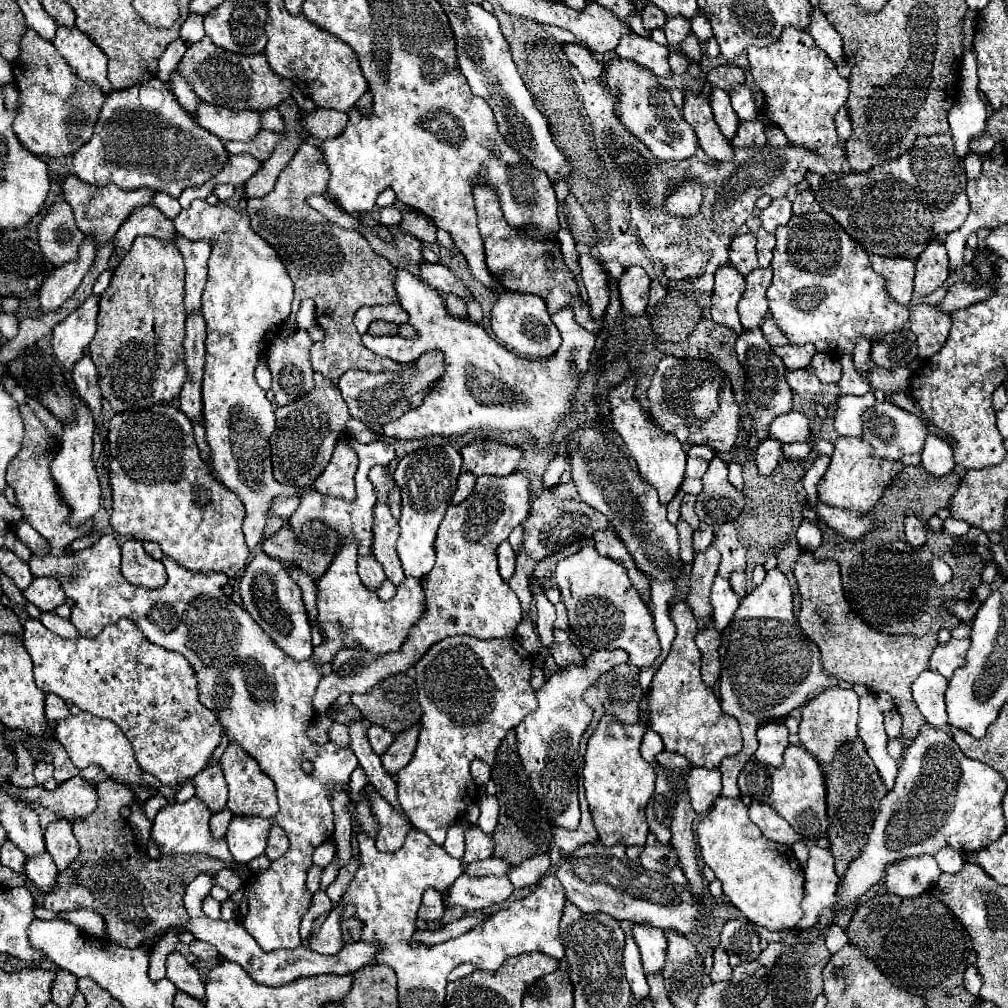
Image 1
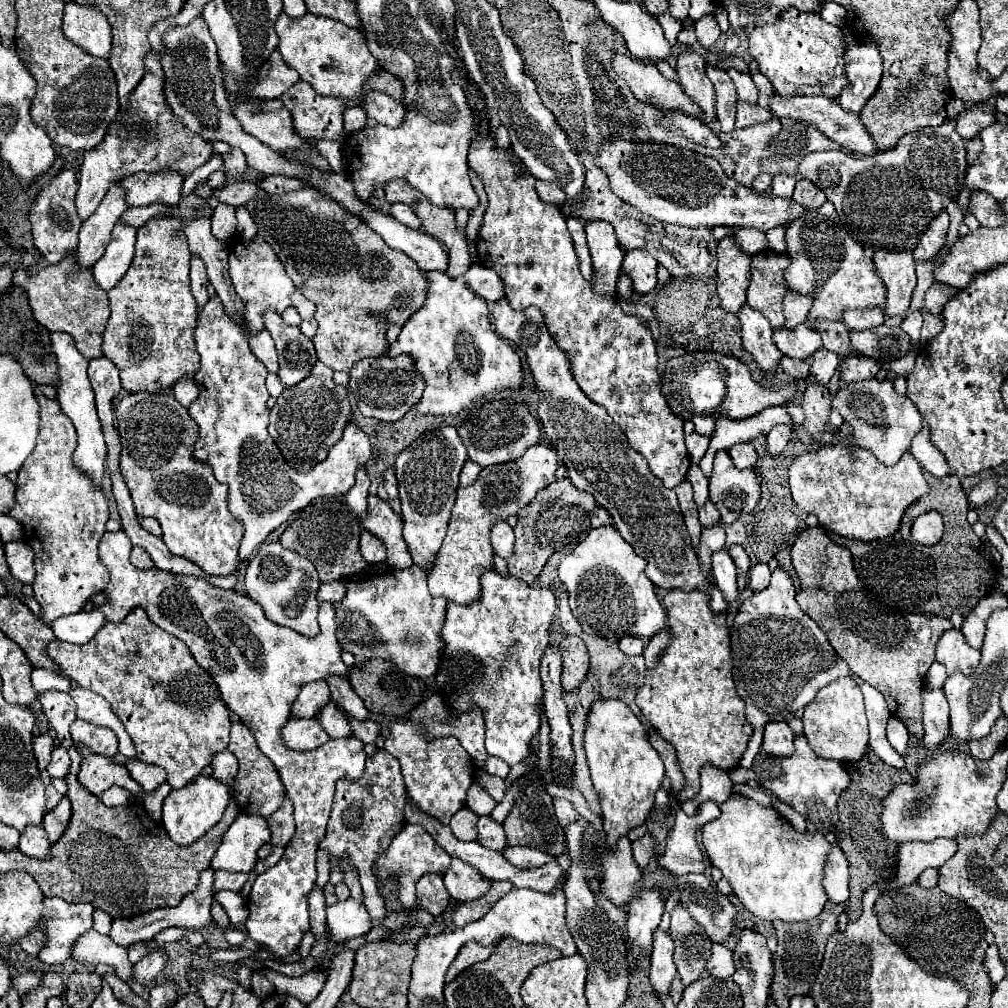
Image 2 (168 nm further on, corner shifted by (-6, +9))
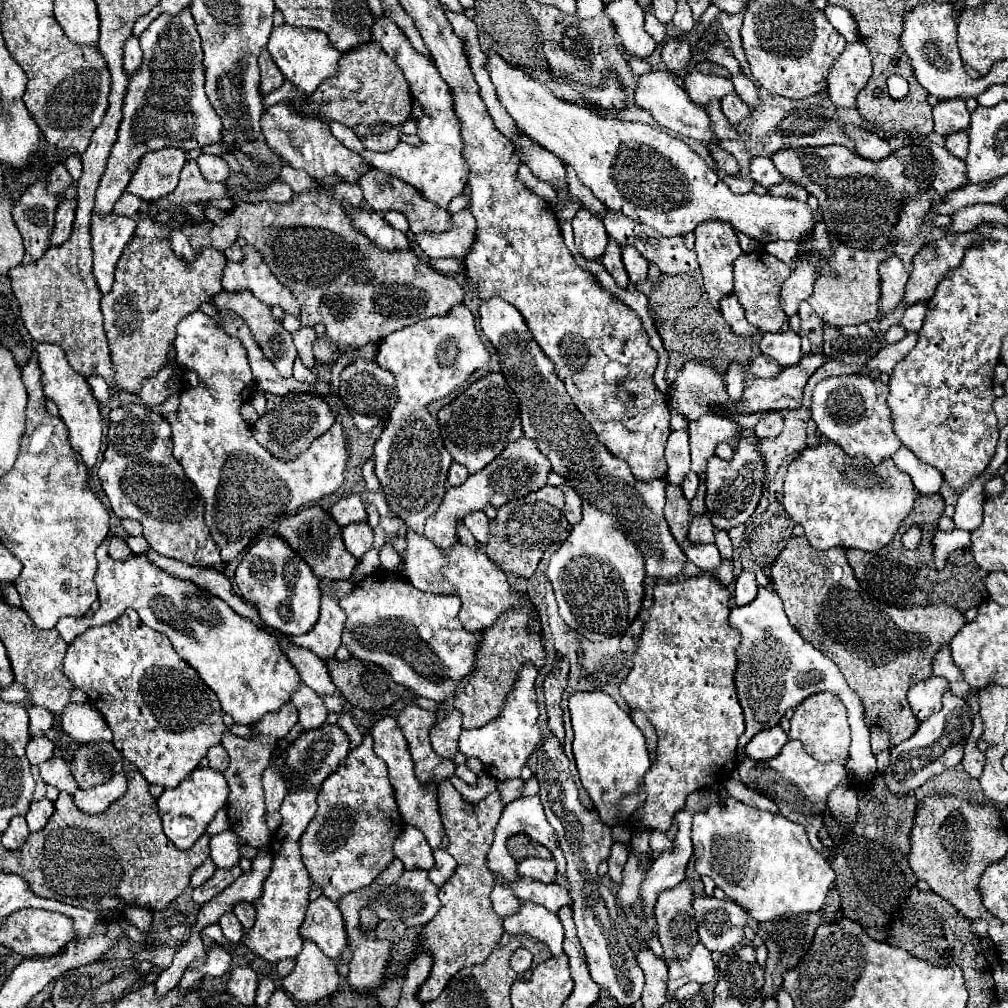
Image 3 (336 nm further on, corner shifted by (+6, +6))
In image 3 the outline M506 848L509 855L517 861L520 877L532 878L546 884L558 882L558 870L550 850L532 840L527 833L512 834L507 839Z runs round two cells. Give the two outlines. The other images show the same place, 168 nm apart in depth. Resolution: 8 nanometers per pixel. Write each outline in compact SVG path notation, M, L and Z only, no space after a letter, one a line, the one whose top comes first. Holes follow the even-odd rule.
M527 833L512 834L507 839L506 848L509 855L515 861L521 861L523 858L540 858L542 860L551 860L552 854L550 850L542 846L539 842L535 842L527 835Z
M523 858L523 860L517 861L517 872L520 877L532 878L534 881L546 884L558 882L558 870L553 859Z

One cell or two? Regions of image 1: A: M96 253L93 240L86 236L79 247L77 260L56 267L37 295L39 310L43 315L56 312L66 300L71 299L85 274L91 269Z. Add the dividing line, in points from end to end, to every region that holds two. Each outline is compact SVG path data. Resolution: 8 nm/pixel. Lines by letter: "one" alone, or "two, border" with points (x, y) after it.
A: one

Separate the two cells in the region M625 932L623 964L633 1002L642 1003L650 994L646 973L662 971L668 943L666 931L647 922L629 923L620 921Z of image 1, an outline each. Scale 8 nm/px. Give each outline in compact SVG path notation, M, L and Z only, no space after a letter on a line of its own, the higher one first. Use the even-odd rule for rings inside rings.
M620 921L620 926L625 932L625 948L623 951L625 979L630 986L633 1002L642 1003L649 996L650 988L638 947L635 945L631 934L632 923Z
M641 922L632 925L631 934L638 947L645 973L662 971L668 948L666 931Z

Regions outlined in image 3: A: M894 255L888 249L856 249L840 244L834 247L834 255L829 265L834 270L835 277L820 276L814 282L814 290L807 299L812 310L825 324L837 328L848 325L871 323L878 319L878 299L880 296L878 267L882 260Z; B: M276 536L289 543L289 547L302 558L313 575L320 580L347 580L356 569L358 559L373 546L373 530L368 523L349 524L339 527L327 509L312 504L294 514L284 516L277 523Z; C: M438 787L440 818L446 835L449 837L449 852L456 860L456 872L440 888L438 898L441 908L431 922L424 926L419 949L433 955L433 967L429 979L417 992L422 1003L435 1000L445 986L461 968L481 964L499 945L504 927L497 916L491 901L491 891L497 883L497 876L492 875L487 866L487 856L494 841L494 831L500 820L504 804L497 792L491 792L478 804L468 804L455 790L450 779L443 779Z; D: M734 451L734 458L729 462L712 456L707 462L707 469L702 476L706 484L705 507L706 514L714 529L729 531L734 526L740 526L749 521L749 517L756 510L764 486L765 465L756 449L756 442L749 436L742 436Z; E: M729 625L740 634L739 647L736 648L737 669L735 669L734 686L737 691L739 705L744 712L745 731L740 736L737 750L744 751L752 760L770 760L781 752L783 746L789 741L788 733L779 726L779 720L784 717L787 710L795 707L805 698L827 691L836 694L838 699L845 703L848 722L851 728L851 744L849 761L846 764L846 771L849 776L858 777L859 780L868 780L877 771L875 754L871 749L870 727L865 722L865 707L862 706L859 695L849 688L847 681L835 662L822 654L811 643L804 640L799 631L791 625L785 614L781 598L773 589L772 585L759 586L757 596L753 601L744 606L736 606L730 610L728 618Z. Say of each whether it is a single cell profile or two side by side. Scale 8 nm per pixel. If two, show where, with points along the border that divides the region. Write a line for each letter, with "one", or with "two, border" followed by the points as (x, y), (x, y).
A: one
B: two, border (342, 527), (343, 545), (357, 559)
C: one
D: one
E: two, border (777, 725), (761, 729), (744, 746), (744, 750)

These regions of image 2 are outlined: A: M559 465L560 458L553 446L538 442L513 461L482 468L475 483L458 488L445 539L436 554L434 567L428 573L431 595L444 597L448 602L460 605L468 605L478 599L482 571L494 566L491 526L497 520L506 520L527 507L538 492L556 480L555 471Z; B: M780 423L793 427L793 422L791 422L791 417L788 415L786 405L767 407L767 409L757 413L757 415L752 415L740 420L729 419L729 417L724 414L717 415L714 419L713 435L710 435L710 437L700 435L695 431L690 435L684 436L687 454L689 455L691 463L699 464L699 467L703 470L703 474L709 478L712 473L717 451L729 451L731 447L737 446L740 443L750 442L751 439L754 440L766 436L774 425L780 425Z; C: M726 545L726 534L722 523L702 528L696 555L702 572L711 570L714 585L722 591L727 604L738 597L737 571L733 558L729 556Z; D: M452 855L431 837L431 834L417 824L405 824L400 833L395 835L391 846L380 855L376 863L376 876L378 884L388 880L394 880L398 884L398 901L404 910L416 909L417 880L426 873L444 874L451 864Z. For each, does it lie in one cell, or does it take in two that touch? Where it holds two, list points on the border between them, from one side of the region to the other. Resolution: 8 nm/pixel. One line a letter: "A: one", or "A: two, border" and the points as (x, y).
A: one
B: two, border (710, 437), (705, 450), (699, 463)
C: two, border (724, 548), (717, 549), (709, 557), (710, 569)
D: one

